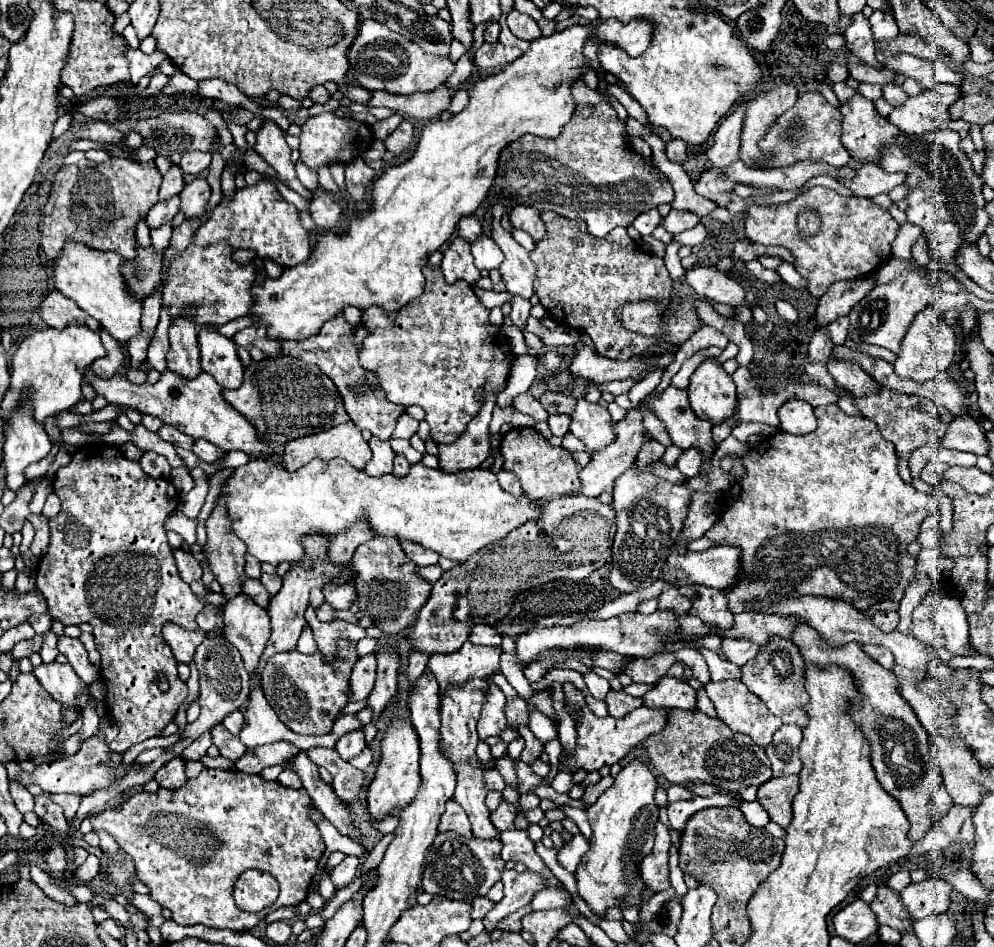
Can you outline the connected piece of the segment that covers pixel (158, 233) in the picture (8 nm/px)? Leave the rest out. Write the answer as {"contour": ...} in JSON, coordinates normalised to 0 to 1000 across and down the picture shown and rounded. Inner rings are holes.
{"contour":[[[165,238],[165,240],[159,240],[159,242],[153,242],[151,249],[153,252],[153,259],[155,264],[159,267],[163,267],[171,254],[171,248],[173,248],[173,238]]]}

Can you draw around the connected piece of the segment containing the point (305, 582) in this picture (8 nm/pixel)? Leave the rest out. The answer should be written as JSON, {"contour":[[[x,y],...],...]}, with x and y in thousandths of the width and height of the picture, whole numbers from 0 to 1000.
{"contour":[[[312,565],[312,569],[308,569],[308,590],[302,595],[296,595],[292,599],[292,603],[286,607],[286,618],[284,622],[272,633],[272,641],[270,641],[270,649],[272,649],[272,658],[274,658],[274,671],[270,675],[270,681],[260,698],[260,704],[256,709],[258,719],[264,719],[264,704],[268,702],[268,698],[284,687],[296,687],[298,677],[308,660],[306,656],[306,645],[310,639],[310,628],[314,620],[324,620],[328,614],[336,614],[336,616],[352,616],[352,597],[348,599],[336,599],[330,590],[328,590],[328,578],[330,578],[332,569],[320,569],[320,565]]]}

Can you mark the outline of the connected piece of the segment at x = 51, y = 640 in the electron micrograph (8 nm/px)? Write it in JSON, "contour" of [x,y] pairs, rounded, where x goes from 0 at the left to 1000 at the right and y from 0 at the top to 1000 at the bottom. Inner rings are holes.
{"contour":[[[48,666],[48,668],[44,668],[42,671],[44,673],[44,681],[42,681],[42,685],[40,685],[40,694],[42,694],[42,698],[44,700],[52,700],[56,694],[58,694],[58,685],[56,685],[56,671],[52,668],[52,666]]]}

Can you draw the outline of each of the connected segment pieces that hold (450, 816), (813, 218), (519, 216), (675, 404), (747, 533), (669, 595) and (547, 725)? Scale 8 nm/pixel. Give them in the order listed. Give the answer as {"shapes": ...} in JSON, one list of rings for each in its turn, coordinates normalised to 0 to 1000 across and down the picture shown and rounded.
{"shapes":[[[[451,844],[449,856],[445,859],[443,869],[441,869],[441,878],[459,878],[459,880],[463,880],[467,884],[475,884],[471,861],[457,844]]],[[[809,221],[803,227],[803,246],[805,246],[805,250],[817,250],[823,244],[825,244],[825,227],[823,227],[823,223]]],[[[519,216],[515,221],[515,240],[517,242],[525,242],[529,244],[537,254],[543,254],[549,250],[549,240],[541,227],[541,223],[537,223],[537,219],[529,219],[529,216]]],[[[672,409],[664,413],[662,417],[648,419],[644,428],[650,428],[670,451],[674,464],[682,472],[702,472],[704,476],[710,476],[710,485],[718,478],[714,447],[702,442],[694,430],[692,413]]],[[[831,428],[831,430],[823,430],[823,451],[817,457],[811,459],[795,459],[789,455],[783,455],[775,461],[771,461],[767,468],[763,470],[753,470],[751,478],[746,480],[746,491],[751,495],[748,504],[744,504],[734,518],[728,525],[726,537],[724,537],[724,546],[722,550],[710,561],[708,567],[712,567],[718,573],[724,576],[740,576],[744,578],[744,603],[746,607],[742,609],[744,614],[740,614],[736,618],[736,622],[732,622],[728,628],[732,633],[732,641],[738,649],[748,647],[748,645],[761,645],[759,641],[755,641],[755,635],[769,635],[773,628],[779,628],[781,633],[787,630],[809,630],[809,628],[819,628],[819,630],[833,630],[833,633],[847,633],[857,637],[863,643],[871,643],[879,637],[885,635],[905,635],[909,630],[909,620],[913,618],[913,614],[920,609],[920,599],[922,599],[922,588],[918,588],[911,578],[913,573],[918,573],[924,567],[926,561],[926,552],[932,544],[942,542],[944,533],[942,527],[938,523],[930,523],[926,518],[922,518],[918,512],[909,510],[903,502],[903,480],[899,476],[899,470],[889,466],[881,447],[877,447],[871,440],[857,440],[851,438],[843,428]]],[[[674,620],[674,622],[666,624],[666,628],[662,630],[662,641],[678,643],[678,645],[682,645],[682,649],[686,649],[694,643],[694,633],[690,633],[680,620]]],[[[537,751],[533,755],[533,763],[531,763],[533,772],[537,774],[537,778],[543,782],[543,785],[551,785],[555,780],[561,778],[561,772],[559,772],[559,766],[557,761],[553,761],[551,757],[547,757],[543,751]]]]}

